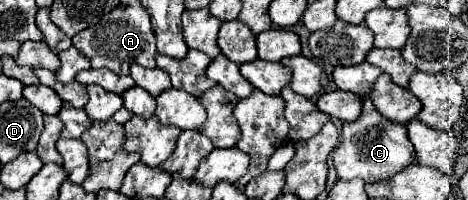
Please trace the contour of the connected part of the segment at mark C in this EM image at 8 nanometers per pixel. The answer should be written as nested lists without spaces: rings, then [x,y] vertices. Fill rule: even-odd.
[[[366,96],[362,114],[354,122],[342,124],[342,142],[332,152],[332,162],[340,180],[362,178],[364,182],[380,182],[388,180],[406,166],[416,160],[414,146],[408,138],[408,132],[398,122],[388,122],[384,116],[378,114],[372,100]]]

